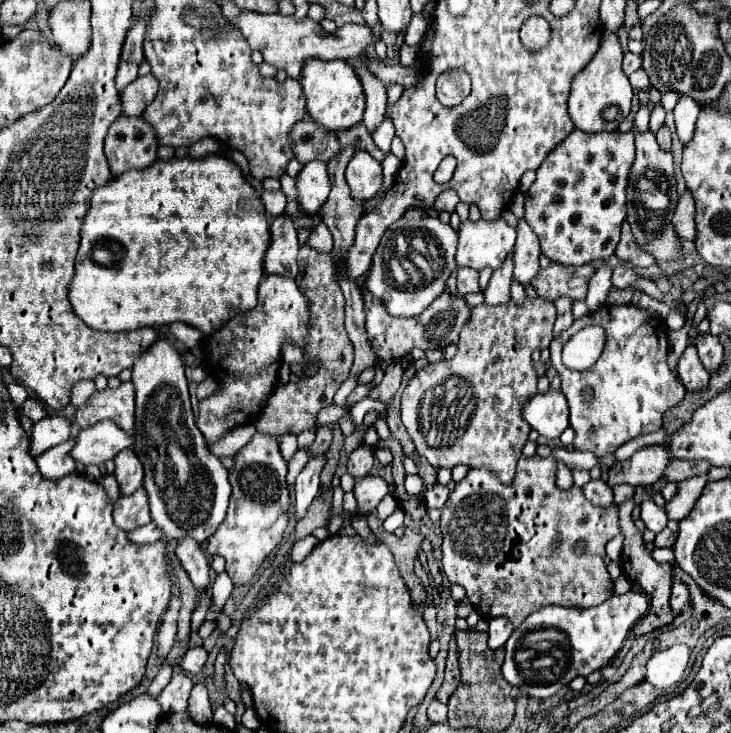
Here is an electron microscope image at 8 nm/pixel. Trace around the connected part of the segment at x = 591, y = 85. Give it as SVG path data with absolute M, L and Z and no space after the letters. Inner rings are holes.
M608 32L604 34L596 56L578 76L574 76L568 100L568 112L574 126L584 132L600 132L600 130L616 132L620 122L626 120L626 116L630 114L630 106L632 106L632 86L622 70L620 42L616 34Z

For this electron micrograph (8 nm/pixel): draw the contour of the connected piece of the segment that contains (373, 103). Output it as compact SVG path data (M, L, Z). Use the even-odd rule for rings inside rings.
M354 62L354 70L356 70L356 74L364 86L364 94L366 94L366 112L364 112L362 122L366 124L368 132L374 132L378 128L378 124L384 120L386 86L366 66L360 66L358 62Z

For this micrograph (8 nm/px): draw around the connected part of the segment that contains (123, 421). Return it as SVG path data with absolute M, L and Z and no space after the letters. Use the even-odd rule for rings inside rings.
M122 382L118 388L96 392L76 412L80 428L94 426L100 420L114 420L126 432L134 430L134 384Z

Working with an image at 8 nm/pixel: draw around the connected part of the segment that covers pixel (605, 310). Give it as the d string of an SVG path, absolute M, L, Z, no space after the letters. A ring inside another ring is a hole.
M604 304L602 308L598 308L592 314L582 316L580 320L574 320L574 324L562 332L560 336L556 336L550 344L550 364L558 370L560 380L562 380L562 392L568 398L570 404L570 426L574 428L576 436L574 436L574 446L578 450L590 450L594 452L598 458L602 458L604 454L612 454L616 452L618 446L622 446L624 442L642 436L642 434L650 434L654 430L658 430L662 426L662 416L666 410L670 410L672 406L676 406L682 398L684 398L684 386L672 376L668 364L666 364L666 356L668 356L668 326L664 320L650 316L646 310L636 308L636 306L618 306L618 304ZM590 324L598 324L606 330L606 346L602 356L596 360L596 364L584 372L576 372L564 366L562 362L562 348L564 344L570 340L570 336L574 336L578 330L590 326ZM590 388L592 390L592 400L586 402L582 398L584 390Z

